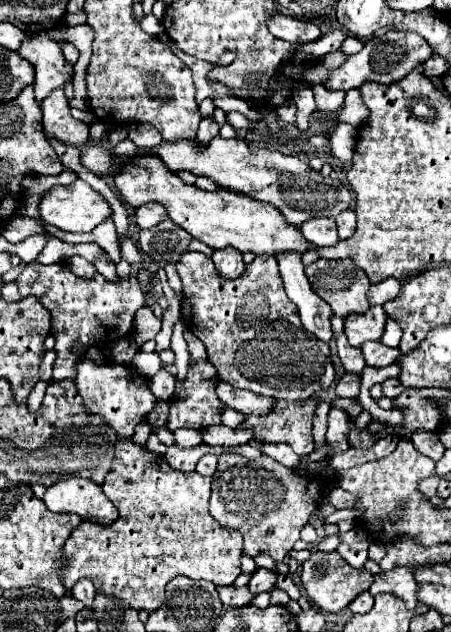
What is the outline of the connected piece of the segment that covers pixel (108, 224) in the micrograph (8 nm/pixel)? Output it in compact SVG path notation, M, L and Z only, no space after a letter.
M109 219L103 221L101 225L97 225L91 233L69 233L45 222L43 225L48 233L64 242L72 244L97 243L115 263L121 259L121 247L117 243L117 231L115 231L113 221L109 221Z

